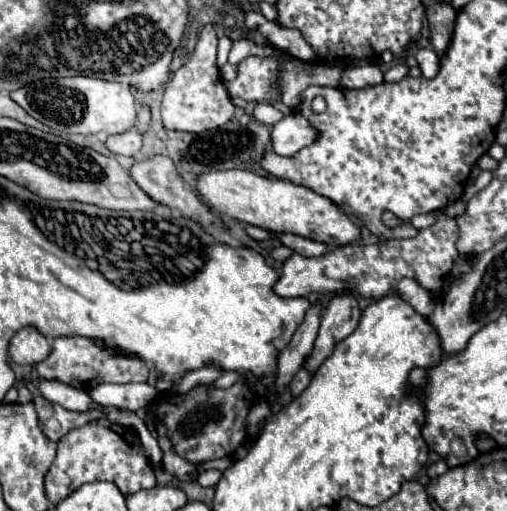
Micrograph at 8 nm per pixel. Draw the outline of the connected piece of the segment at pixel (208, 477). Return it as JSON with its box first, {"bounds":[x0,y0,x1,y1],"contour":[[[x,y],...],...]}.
{"bounds":[198,469,222,487],"contour":[[[208,469],[208,471],[198,475],[198,483],[202,487],[214,487],[220,481],[220,477],[222,477],[222,473],[218,469]]]}

